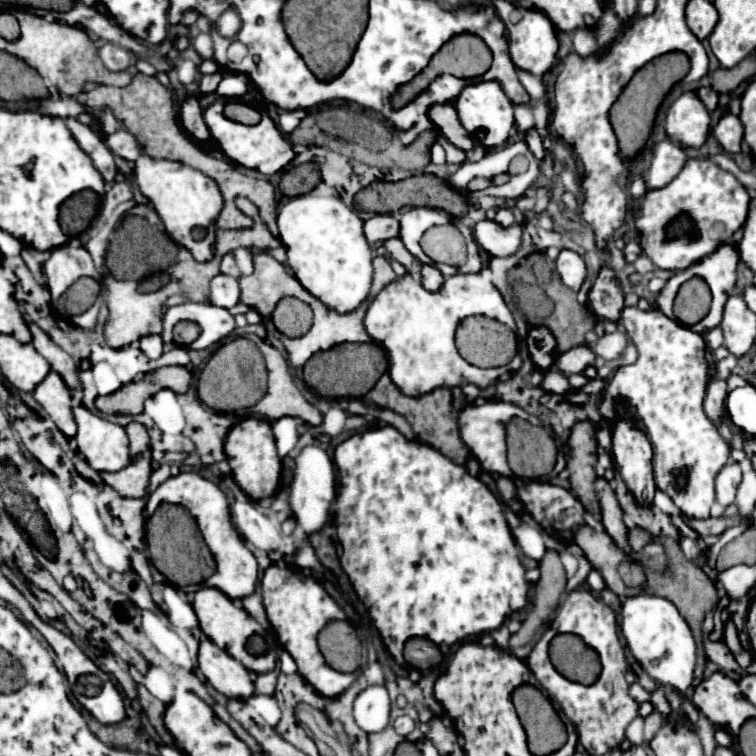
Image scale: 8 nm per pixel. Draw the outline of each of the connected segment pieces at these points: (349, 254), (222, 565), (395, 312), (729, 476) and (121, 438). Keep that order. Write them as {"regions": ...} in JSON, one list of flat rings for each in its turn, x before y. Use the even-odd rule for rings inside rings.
{"regions":[[[296,196,278,212,280,240,288,250,288,266,300,284,332,310,352,312,368,294,372,282,372,250,364,240,362,220,340,198]],[[182,472,178,476,168,478,164,484,160,484,148,496,148,502,146,502,146,508,144,508,144,516,146,518,152,516,154,510,162,502,180,504,180,506,188,508,190,514,196,518,196,524,198,524,198,528,200,528,200,532,202,532,202,536,204,536,210,552,214,554,214,560,216,560,216,572,204,584,222,590,232,600,236,600,236,598,240,600,240,598,250,596,254,592,254,588,256,588,256,582,258,582,258,564,256,564,254,554,246,548,242,536,232,526,230,508,228,508,228,500,226,500,224,492,214,482,202,478,200,474]],[[484,267,473,274,454,274,446,278,438,292,428,292,424,286,404,274,390,282,370,304,364,326,374,342,384,346,390,360,390,378,406,396,422,396,434,388,454,388,474,384,478,388,488,388,502,374,516,372,522,365,520,355,516,355,506,366,482,370,468,364,454,346,456,326,474,314,486,314,488,318,500,320,512,329,516,329,512,312,502,300,500,292,492,282,486,280,490,269]],[[736,462,724,466,718,476,716,476,716,500,722,504,722,506,730,506,734,504,734,498,736,498,736,488,742,480,742,472,740,472,740,466]],[[82,404,72,408,78,434,78,452,98,472,118,472,128,466,130,450,126,430,114,422,100,418]]]}

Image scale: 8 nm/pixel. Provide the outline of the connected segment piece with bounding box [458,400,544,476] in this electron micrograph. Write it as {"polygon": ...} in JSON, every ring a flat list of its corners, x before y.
{"polygon":[[484,402,480,406,466,406,458,418,458,424,460,424,460,438,462,442,468,446,468,450,480,460,482,468,486,472,496,472,500,476,512,476,512,470,508,466,508,460,506,460,506,424,514,418,524,418,536,426,544,426,540,418,524,412,522,408,514,406,514,404,508,404,508,402]]}

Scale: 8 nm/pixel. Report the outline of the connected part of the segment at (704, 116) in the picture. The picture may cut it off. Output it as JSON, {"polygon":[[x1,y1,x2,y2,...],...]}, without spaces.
{"polygon":[[684,92,668,110,666,132,670,140,688,146,700,148,710,130,710,114,694,92]]}

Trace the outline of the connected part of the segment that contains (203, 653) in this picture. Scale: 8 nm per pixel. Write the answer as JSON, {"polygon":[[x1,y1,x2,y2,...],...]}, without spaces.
{"polygon":[[208,638,200,642,198,666,206,680,228,698,248,698,254,694,250,672,238,660,232,660,228,652,216,648]]}

